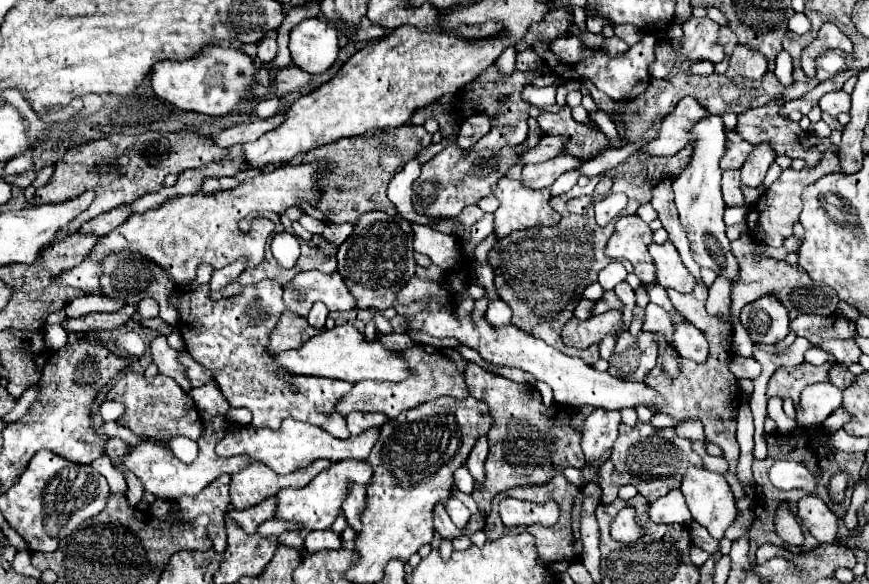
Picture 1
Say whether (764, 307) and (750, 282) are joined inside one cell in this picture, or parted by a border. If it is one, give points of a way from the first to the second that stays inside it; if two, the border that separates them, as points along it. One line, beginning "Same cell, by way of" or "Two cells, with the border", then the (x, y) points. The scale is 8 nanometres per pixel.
Two cells, with the border (756, 345), (751, 340), (751, 336), (749, 336), (749, 330), (741, 324), (741, 310), (747, 304), (766, 297), (767, 294), (772, 294), (789, 311)

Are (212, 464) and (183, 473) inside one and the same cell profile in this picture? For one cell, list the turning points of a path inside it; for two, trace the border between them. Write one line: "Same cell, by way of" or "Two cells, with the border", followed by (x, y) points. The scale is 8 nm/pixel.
Same cell, by way of (198, 469)

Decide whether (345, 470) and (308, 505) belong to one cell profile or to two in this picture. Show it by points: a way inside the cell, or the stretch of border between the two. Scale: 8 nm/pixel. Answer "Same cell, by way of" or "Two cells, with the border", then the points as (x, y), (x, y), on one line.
Same cell, by way of (317, 502)

